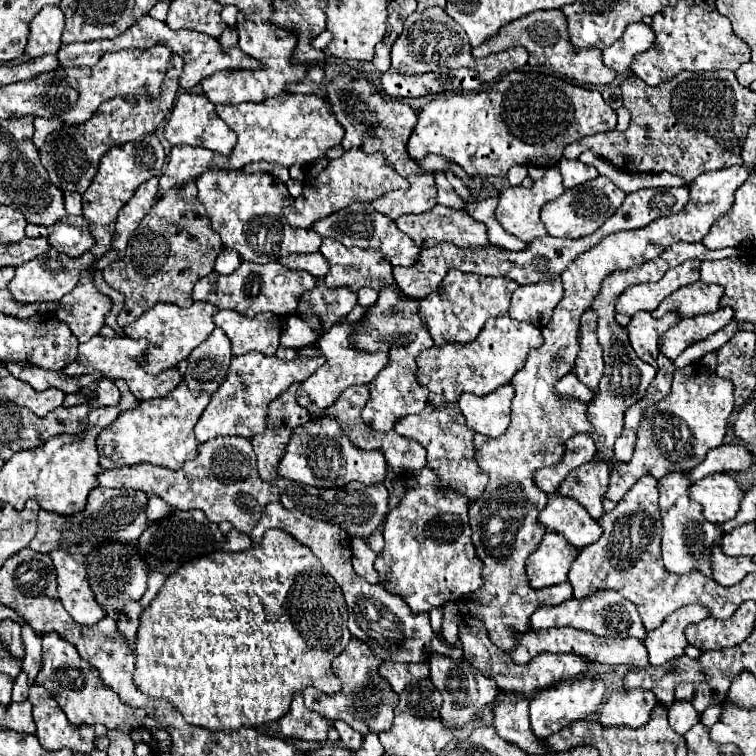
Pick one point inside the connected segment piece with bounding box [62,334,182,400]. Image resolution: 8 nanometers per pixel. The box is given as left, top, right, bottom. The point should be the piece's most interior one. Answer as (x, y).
(115, 358)

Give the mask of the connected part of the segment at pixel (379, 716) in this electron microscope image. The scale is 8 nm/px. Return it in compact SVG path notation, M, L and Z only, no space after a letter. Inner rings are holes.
M352 638L348 642L348 646L344 648L344 652L338 658L334 658L334 662L332 662L332 670L340 678L342 690L329 696L318 692L314 687L307 687L302 691L306 708L318 712L320 716L324 716L332 722L344 720L362 736L390 730L398 694L390 688L390 684L384 678L380 678L380 674L378 674L380 664L382 664L382 660L378 656L374 656L374 652L370 650L368 644L364 644L358 638Z

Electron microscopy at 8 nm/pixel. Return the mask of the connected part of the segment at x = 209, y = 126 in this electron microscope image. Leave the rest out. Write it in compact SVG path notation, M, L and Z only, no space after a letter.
M184 92L176 98L174 108L170 112L170 118L164 126L166 140L174 144L192 144L192 146L204 146L212 152L218 152L226 156L226 150L232 150L236 146L236 134L232 128L228 128L216 114L214 104L204 96L196 92Z

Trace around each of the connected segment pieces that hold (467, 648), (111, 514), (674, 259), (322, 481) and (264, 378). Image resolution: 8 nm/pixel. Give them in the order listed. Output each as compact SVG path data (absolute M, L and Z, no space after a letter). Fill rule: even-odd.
M462 618L460 620L460 626L458 626L458 638L462 642L462 650L464 650L464 658L474 666L478 668L484 676L490 676L496 680L498 688L500 690L506 690L506 692L516 692L516 694L526 694L526 696L532 696L536 694L538 690L542 688L548 688L552 686L554 682L558 680L564 680L564 678L574 678L578 674L582 674L590 662L584 660L584 658L576 658L572 654L550 654L550 652L544 652L536 658L532 658L532 662L528 664L516 664L508 654L496 650L496 646L492 644L492 640L488 638L488 632L484 630L484 624L478 620L478 618Z
M94 488L90 492L88 504L80 514L72 516L60 516L52 512L38 512L38 532L30 542L30 548L42 554L48 554L52 550L66 550L70 554L90 554L92 548L100 546L100 542L114 538L114 540L136 540L140 534L148 528L146 520L146 504L148 504L148 494L132 488Z
M676 242L672 246L668 246L668 250L664 250L658 258L654 258L652 262L644 262L640 266L632 266L628 270L614 270L608 278L604 278L600 292L596 294L592 308L596 308L596 314L600 314L600 322L598 322L598 340L600 346L604 350L604 376L598 384L596 396L588 406L588 420L594 426L592 438L596 442L596 450L600 454L600 458L604 458L604 462L608 462L614 456L614 442L616 438L622 434L622 418L624 418L624 410L630 408L632 404L636 404L640 398L644 398L648 384L654 380L656 376L656 368L648 366L646 362L642 362L640 358L636 358L636 352L632 350L630 342L628 342L628 334L624 334L624 328L620 324L616 324L614 320L614 304L616 298L632 284L640 284L640 282L658 282L666 270L670 270L672 266L678 266L690 258L696 260L720 260L720 258L736 258L742 252L738 248L722 248L722 250L708 250L702 242Z
M316 418L308 420L306 424L296 428L296 434L292 434L292 442L288 444L288 450L280 462L280 476L310 484L316 488L340 488L348 482L364 482L366 486L374 486L384 482L386 478L386 460L382 452L366 452L360 450L354 444L342 446L342 430L336 418Z
M296 350L296 358L280 360L278 356L262 356L262 354L244 354L234 356L232 364L228 368L228 374L224 376L218 390L212 394L210 404L206 406L204 414L200 416L194 432L198 442L206 442L210 438L218 436L242 436L252 438L256 434L266 432L266 418L268 418L268 404L276 400L288 386L294 382L306 380L316 368L320 368L326 362L326 356L302 356Z

